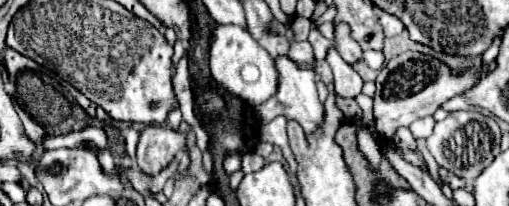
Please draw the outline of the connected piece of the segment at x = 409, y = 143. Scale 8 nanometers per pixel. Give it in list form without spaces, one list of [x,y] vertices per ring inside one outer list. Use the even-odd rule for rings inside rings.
[[[400,128],[400,130],[396,130],[396,134],[394,134],[394,144],[396,144],[400,150],[418,150],[416,138],[412,136],[410,128]]]

